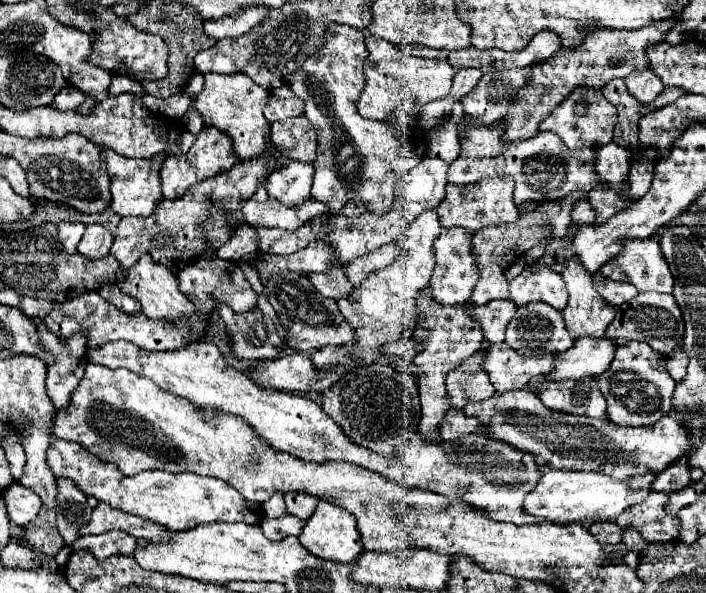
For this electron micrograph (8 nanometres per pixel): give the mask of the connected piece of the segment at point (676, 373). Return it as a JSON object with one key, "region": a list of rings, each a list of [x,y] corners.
{"region":[[[676,349],[676,353],[672,353],[672,357],[668,357],[666,367],[668,367],[668,373],[672,373],[672,378],[676,381],[684,379],[686,375],[686,357],[684,357],[682,349]]]}

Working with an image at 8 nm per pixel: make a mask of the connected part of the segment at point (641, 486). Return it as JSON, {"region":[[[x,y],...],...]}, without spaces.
{"region":[[[548,469],[544,471],[540,485],[524,499],[524,509],[526,513],[546,517],[552,523],[578,521],[584,517],[604,517],[604,521],[612,521],[612,517],[618,517],[624,509],[642,501],[642,497],[650,493],[650,485],[656,481],[656,477],[656,471],[648,471],[642,475],[616,481],[614,477],[606,477],[604,473],[562,473]]]}

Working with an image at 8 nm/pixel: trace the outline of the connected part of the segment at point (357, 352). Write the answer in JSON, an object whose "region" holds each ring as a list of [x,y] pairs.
{"region":[[[426,209],[422,215],[416,217],[416,221],[408,227],[408,231],[396,241],[400,249],[400,267],[390,271],[386,267],[384,271],[370,273],[360,287],[354,287],[352,293],[338,299],[338,307],[348,317],[348,323],[356,329],[356,341],[348,345],[348,349],[318,349],[310,361],[316,371],[326,373],[334,371],[344,359],[354,361],[356,365],[372,365],[376,359],[382,357],[380,349],[386,343],[398,341],[398,339],[410,339],[414,325],[416,325],[416,297],[420,295],[420,289],[424,289],[430,281],[432,269],[434,269],[434,251],[432,243],[440,235],[442,225],[436,209]]]}

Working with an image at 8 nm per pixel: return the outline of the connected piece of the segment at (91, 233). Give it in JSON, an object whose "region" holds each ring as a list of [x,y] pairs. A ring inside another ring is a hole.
{"region":[[[90,223],[86,225],[86,233],[78,243],[78,253],[88,259],[100,259],[110,253],[112,243],[114,243],[114,237],[106,225]]]}

